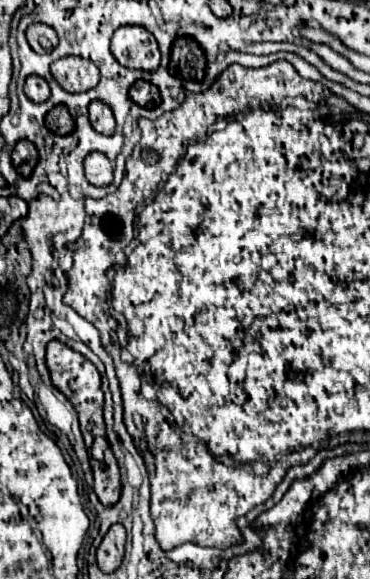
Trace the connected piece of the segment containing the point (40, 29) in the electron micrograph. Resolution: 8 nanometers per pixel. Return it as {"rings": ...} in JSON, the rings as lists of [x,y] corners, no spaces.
{"rings":[[[31,24],[29,28],[27,28],[27,40],[29,40],[29,44],[31,44],[31,48],[35,50],[35,52],[39,52],[39,54],[45,54],[47,50],[39,44],[39,38],[41,36],[45,36],[49,42],[51,42],[51,46],[57,46],[57,34],[55,34],[55,30],[51,28],[51,26],[47,26],[47,24]]]}

